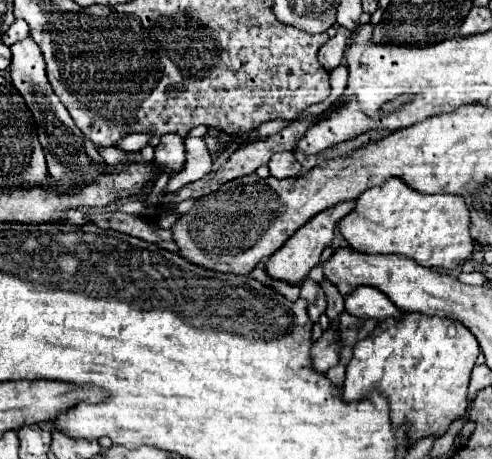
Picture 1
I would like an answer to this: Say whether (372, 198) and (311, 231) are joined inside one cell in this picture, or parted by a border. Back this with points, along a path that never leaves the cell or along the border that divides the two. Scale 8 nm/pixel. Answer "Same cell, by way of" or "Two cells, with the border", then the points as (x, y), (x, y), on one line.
Two cells, with the border (337, 228), (337, 225), (340, 223), (340, 220), (344, 218), (344, 216), (347, 216), (354, 209), (356, 201)

